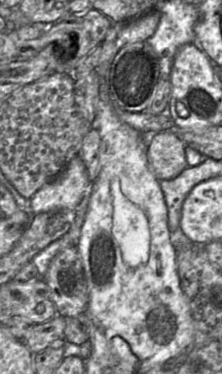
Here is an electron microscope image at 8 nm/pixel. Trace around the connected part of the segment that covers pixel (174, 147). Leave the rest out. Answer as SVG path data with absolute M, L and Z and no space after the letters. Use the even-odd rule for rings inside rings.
M162 131L148 142L150 169L159 180L171 180L188 167L185 143L176 131Z

